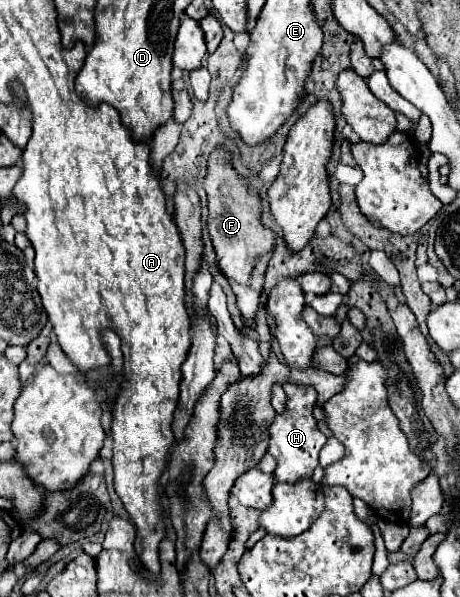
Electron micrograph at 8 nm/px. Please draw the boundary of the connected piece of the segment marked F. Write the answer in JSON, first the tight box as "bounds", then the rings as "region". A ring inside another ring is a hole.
{"bounds":[205,149,275,319],"region":[[[215,149],[209,157],[209,169],[205,177],[205,191],[209,199],[209,219],[207,229],[217,253],[217,265],[229,279],[233,293],[237,295],[237,307],[245,319],[253,319],[259,303],[261,291],[261,275],[263,271],[255,273],[259,261],[267,261],[273,251],[275,233],[263,229],[259,223],[259,195],[249,191],[245,181],[233,171],[229,165],[229,155],[223,149]]]}

